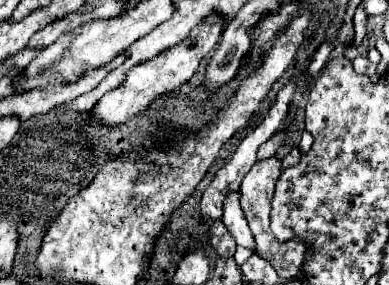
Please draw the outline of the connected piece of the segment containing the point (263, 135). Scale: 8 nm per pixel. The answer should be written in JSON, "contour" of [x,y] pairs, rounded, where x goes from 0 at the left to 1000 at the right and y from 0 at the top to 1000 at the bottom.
{"contour":[[[743,288],[717,330],[712,330],[712,351],[707,351],[707,365],[697,372],[697,386],[692,386],[692,400],[681,407],[681,421],[671,428],[671,442],[666,449],[656,449],[625,498],[620,498],[620,512],[609,519],[609,533],[604,533],[604,547],[553,611],[553,625],[548,625],[548,639],[532,653],[532,667],[522,674],[522,695],[517,695],[517,744],[522,744],[522,765],[527,772],[558,772],[558,765],[568,765],[568,716],[573,716],[573,702],[578,702],[578,688],[589,681],[589,674],[604,674],[604,667],[614,667],[614,653],[620,653],[620,632],[630,625],[630,611],[640,604],[640,589],[656,575],[656,561],[661,561],[661,519],[676,505],[676,498],[686,498],[707,463],[712,463],[712,449],[733,428],[733,414],[738,414],[738,379],[743,379],[743,358],[748,358],[748,344],[753,344],[753,323],[758,323],[758,295],[753,288]]]}

